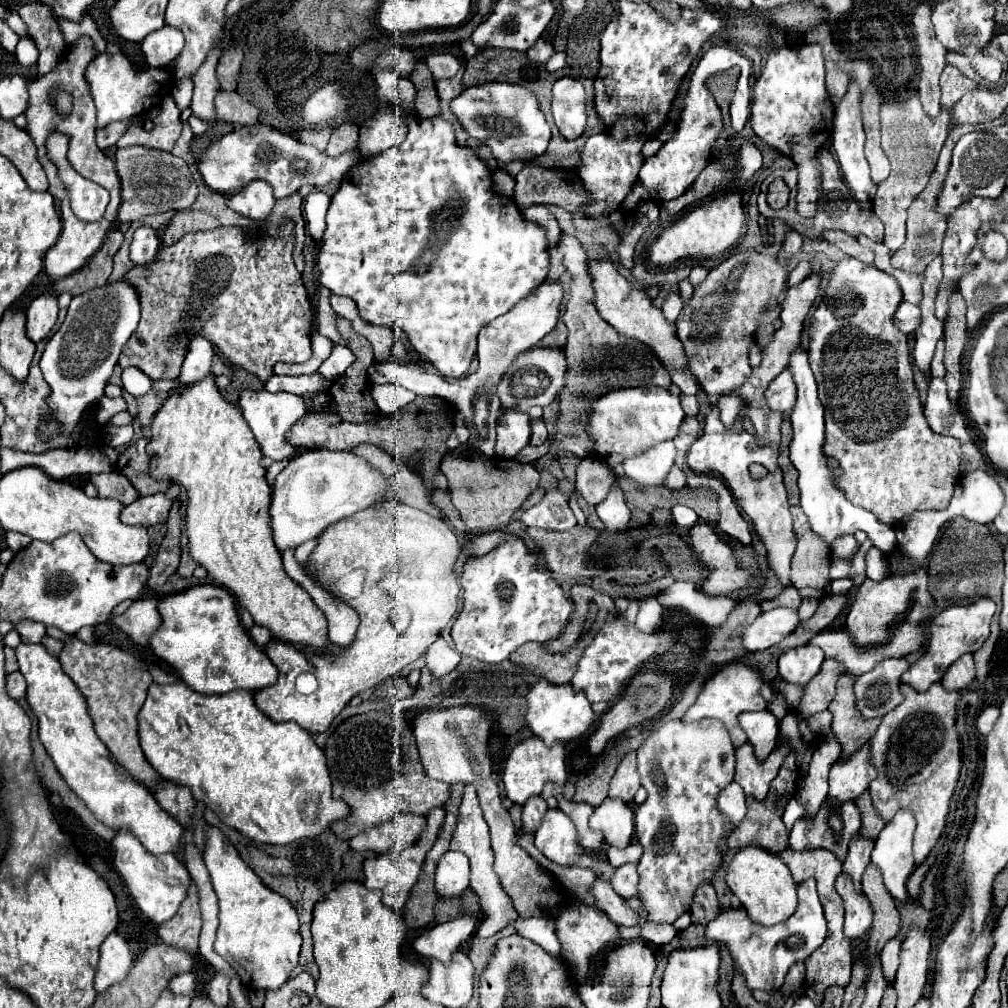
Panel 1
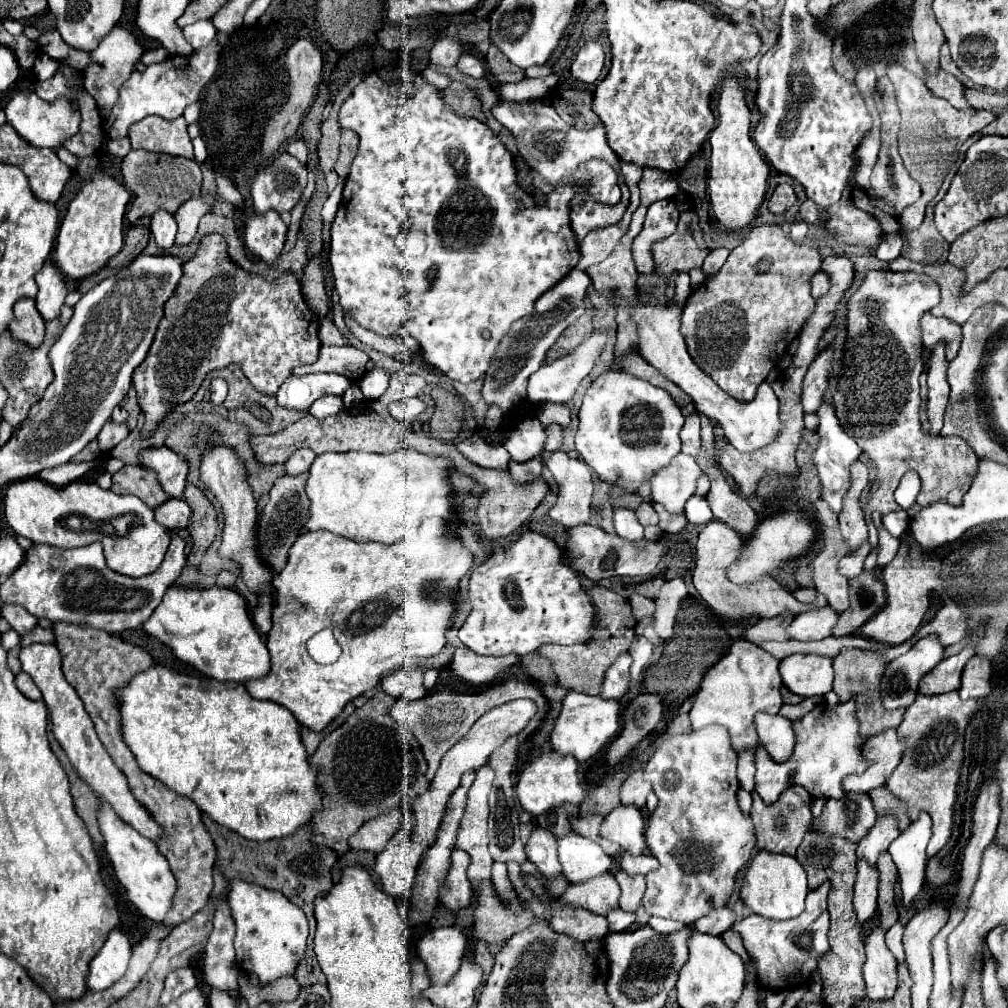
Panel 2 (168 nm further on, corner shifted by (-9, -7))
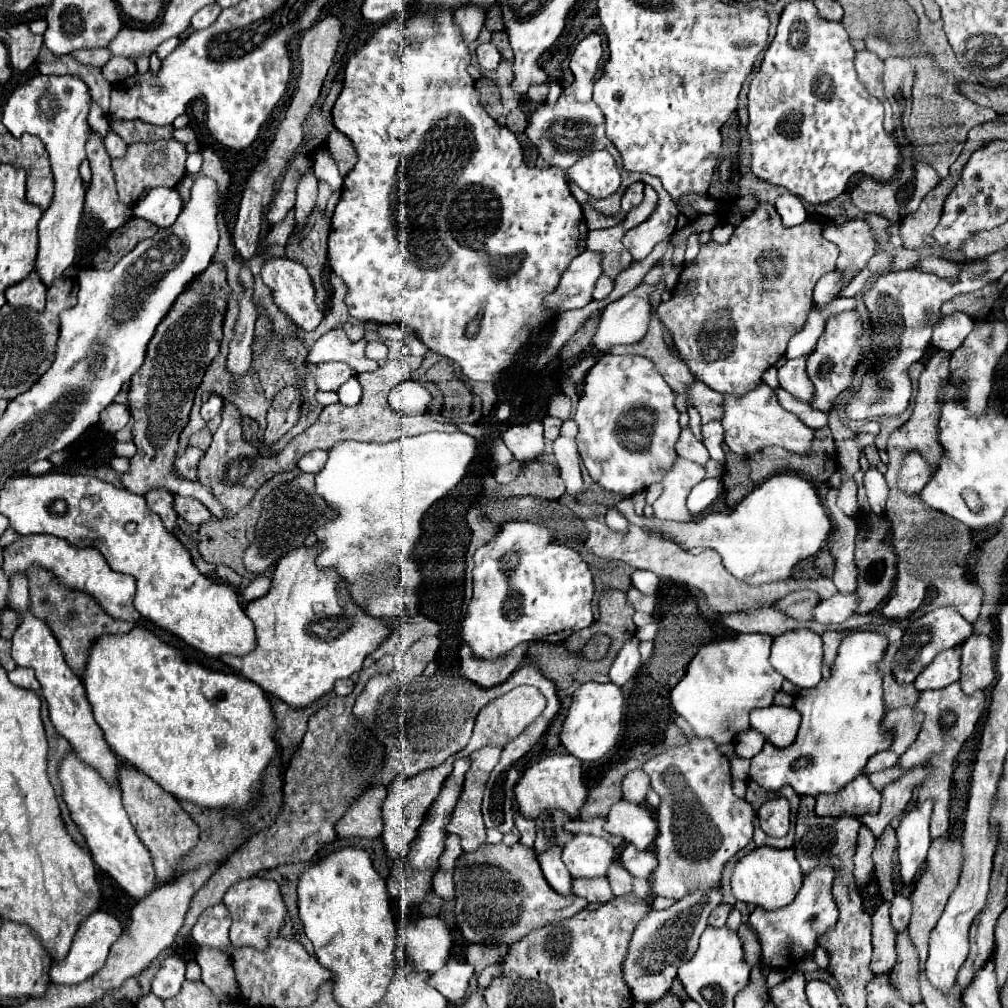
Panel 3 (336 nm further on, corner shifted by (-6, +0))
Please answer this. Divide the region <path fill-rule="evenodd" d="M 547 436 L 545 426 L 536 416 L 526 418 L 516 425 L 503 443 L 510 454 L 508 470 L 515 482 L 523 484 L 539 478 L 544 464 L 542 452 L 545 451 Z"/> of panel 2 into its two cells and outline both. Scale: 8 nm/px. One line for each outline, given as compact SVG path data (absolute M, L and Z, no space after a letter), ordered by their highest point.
M530 416L516 425L503 446L511 460L520 463L541 455L545 451L546 440L545 426L536 416Z
M541 454L528 461L520 463L511 460L508 465L508 470L515 482L523 484L539 478L543 469L543 464L544 462Z

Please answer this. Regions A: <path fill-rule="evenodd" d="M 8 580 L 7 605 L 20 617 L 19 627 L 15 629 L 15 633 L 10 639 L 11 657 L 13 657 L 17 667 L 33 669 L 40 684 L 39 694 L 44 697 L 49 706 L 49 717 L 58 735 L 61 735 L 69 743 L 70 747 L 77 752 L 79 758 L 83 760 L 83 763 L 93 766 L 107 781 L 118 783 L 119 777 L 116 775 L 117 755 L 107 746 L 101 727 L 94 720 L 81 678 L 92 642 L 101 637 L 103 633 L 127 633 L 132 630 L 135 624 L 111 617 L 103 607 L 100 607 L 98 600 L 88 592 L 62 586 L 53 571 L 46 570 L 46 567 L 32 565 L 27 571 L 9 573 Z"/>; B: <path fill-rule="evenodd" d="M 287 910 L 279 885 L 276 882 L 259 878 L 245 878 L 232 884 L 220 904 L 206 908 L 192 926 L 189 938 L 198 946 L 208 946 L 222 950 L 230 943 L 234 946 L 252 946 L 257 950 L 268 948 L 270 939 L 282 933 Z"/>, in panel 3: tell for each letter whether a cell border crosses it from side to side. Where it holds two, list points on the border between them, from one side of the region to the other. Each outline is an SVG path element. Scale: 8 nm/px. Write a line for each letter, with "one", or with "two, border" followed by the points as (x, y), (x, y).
A: two, border (26, 571), (31, 610), (50, 627), (64, 656), (64, 660), (80, 678)
B: two, border (223, 901), (231, 917), (231, 925), (229, 927), (230, 942)

